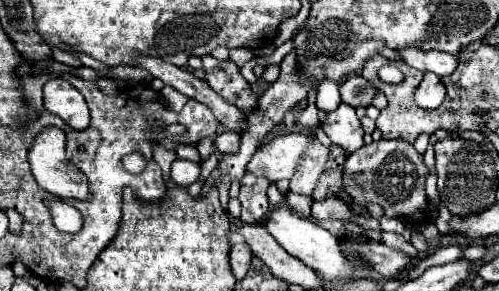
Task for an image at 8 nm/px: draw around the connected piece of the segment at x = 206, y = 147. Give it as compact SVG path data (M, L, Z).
M207 136L207 138L201 138L199 142L197 142L197 150L199 150L199 154L201 154L201 160L205 162L213 152L215 152L215 144L213 144L213 138L211 136Z

